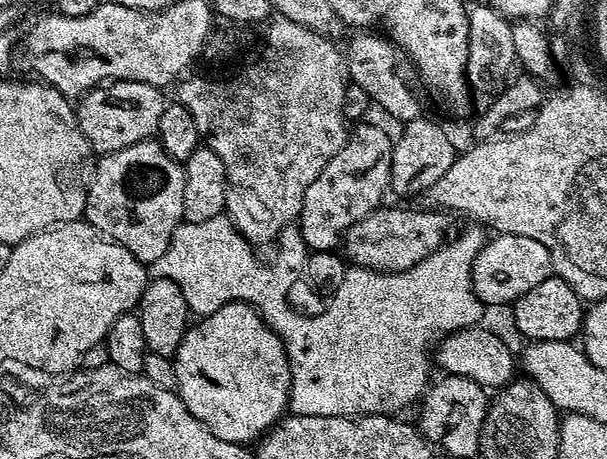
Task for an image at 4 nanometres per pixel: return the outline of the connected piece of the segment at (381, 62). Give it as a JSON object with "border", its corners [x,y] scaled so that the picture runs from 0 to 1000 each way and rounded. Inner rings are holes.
{"border":[[[585,72],[568,102],[568,163],[580,181],[595,187],[606,205],[610,222],[628,240],[639,242],[651,259],[669,264],[692,257],[690,216],[684,198],[664,174],[657,157],[659,113],[649,94],[621,72]]]}

